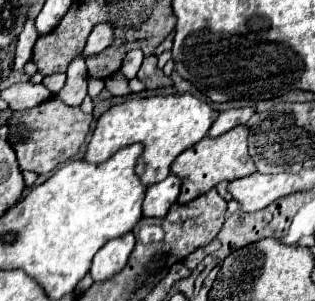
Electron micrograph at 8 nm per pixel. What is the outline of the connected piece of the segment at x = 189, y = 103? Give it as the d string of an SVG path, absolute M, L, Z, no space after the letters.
M175 94L175 96L153 96L153 98L127 98L123 104L111 106L99 120L93 130L91 142L87 144L85 162L99 164L101 160L111 158L119 148L129 144L143 144L141 162L137 160L135 172L141 178L143 186L161 182L171 168L171 162L187 148L197 144L207 136L213 124L213 110L209 104L201 102L193 94Z

